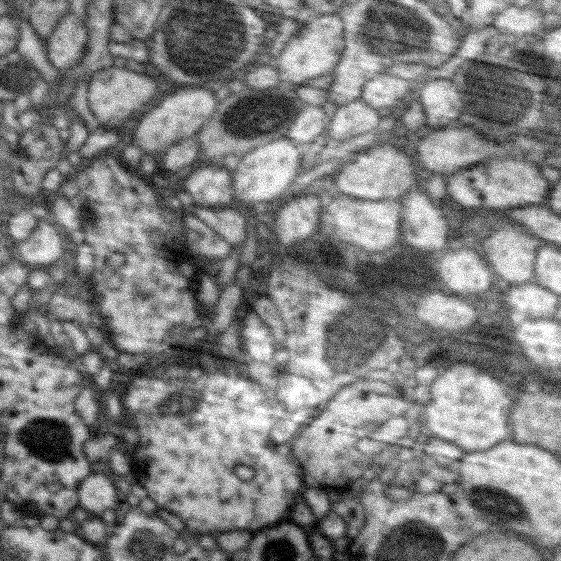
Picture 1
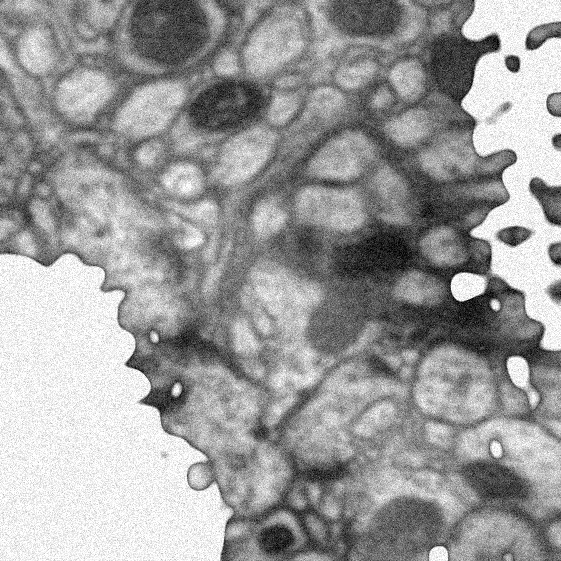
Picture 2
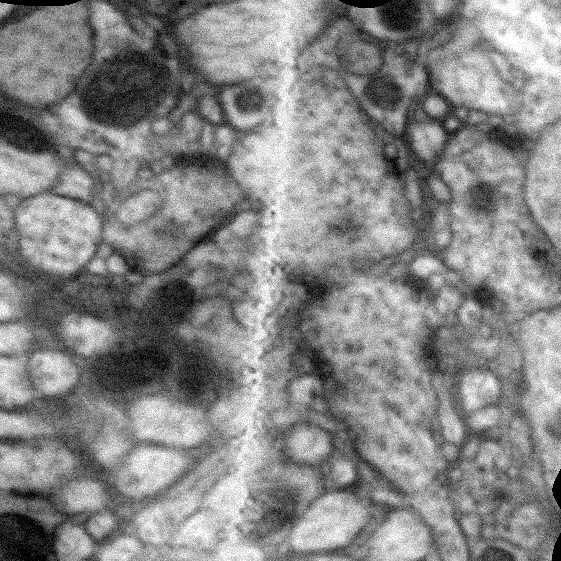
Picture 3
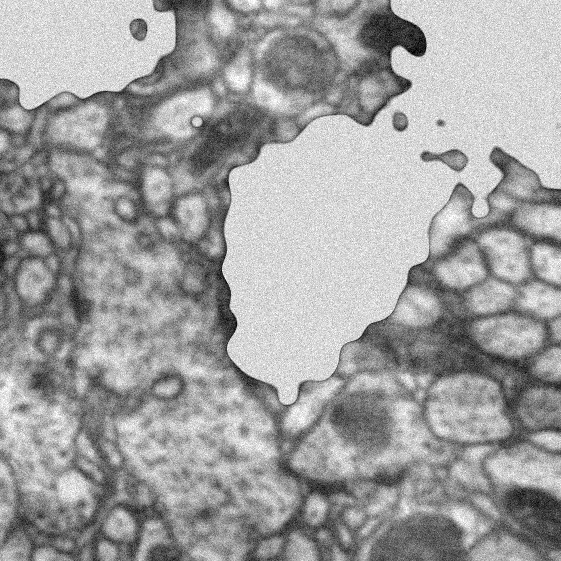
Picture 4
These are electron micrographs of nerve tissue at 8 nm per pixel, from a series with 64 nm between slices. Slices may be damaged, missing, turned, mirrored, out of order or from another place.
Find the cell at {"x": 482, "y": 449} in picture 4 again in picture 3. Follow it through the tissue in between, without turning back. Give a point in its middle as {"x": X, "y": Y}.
{"x": 74, "y": 183}

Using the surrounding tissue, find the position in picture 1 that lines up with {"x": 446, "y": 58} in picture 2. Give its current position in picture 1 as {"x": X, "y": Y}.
{"x": 479, "y": 82}

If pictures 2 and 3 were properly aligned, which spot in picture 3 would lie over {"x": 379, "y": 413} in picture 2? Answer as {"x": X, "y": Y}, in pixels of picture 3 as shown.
{"x": 135, "y": 214}

